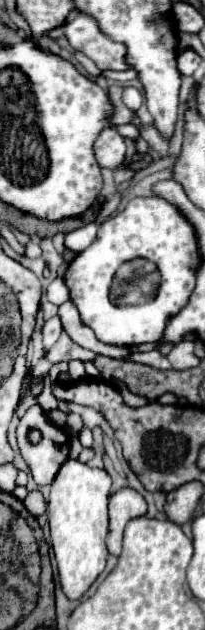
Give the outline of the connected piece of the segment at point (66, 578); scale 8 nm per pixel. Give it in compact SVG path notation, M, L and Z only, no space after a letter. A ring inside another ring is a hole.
M67 459L51 483L49 495L49 527L63 593L79 599L101 575L107 561L107 499L111 493L111 477L105 469L89 467L77 459Z

